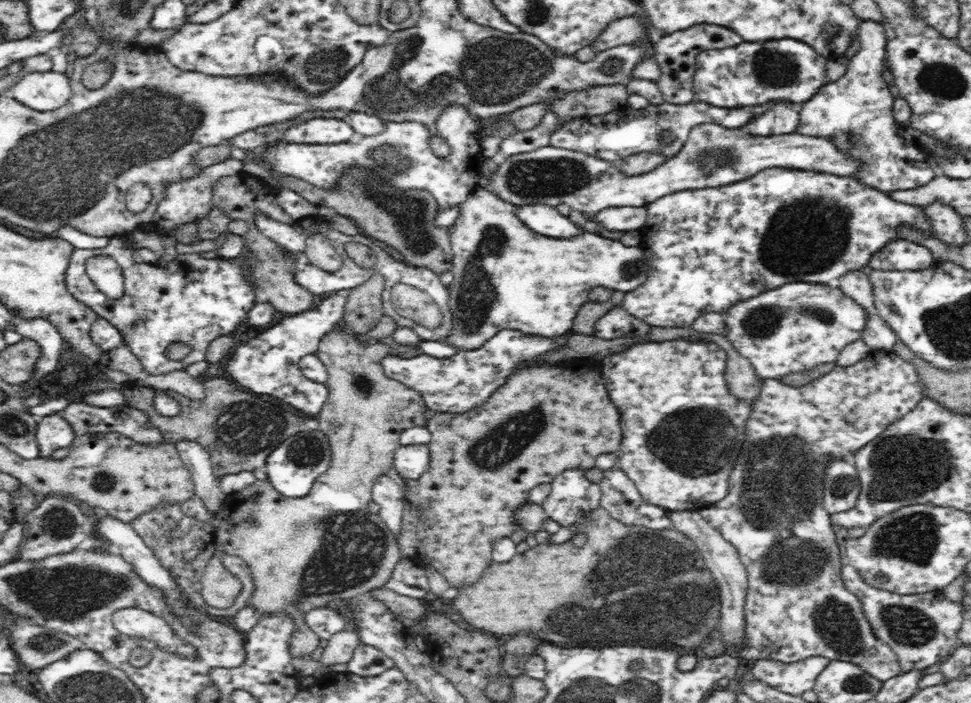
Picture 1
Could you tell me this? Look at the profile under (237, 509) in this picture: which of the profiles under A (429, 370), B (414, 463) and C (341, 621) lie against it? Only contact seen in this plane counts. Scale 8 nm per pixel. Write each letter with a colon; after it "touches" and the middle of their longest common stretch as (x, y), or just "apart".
A: touches (399, 381)
B: touches (393, 455)
C: touches (309, 626)

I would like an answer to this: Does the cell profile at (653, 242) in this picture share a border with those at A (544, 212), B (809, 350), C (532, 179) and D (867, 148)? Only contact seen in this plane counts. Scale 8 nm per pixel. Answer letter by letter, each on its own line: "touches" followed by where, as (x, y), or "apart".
A: apart
B: touches (778, 287)
C: touches (749, 177)
D: touches (867, 185)

